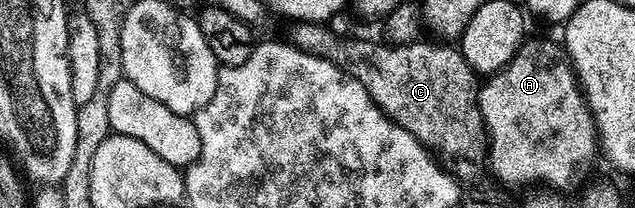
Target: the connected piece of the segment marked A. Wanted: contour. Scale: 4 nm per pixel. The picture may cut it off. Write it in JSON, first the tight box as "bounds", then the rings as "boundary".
{"bounds":[480,38,598,189],"boundary":[[[532,38],[524,42],[515,57],[481,86],[480,112],[490,140],[490,167],[504,183],[534,183],[542,179],[548,182],[545,184],[560,189],[572,170],[598,151],[592,111],[580,89],[572,61],[559,42]]]}

